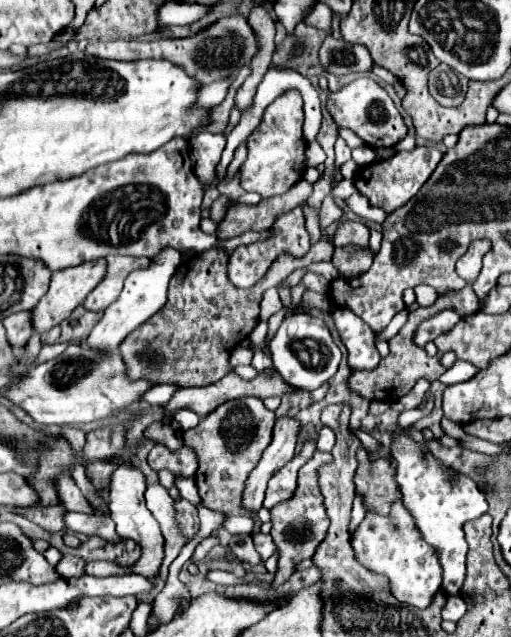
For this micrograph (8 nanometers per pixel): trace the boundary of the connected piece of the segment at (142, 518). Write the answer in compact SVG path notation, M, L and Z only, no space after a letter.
M120 462L110 478L110 492L108 492L110 494L110 504L108 504L110 518L114 520L118 534L128 534L128 538L138 540L142 544L144 554L132 568L122 568L112 562L88 562L84 566L84 574L88 574L88 576L124 576L126 572L130 572L130 574L140 574L144 578L158 576L160 564L164 558L164 550L162 550L164 538L160 532L160 524L154 520L154 516L146 508L144 492L146 492L146 478L142 474L142 470L138 466L134 466L132 462Z

